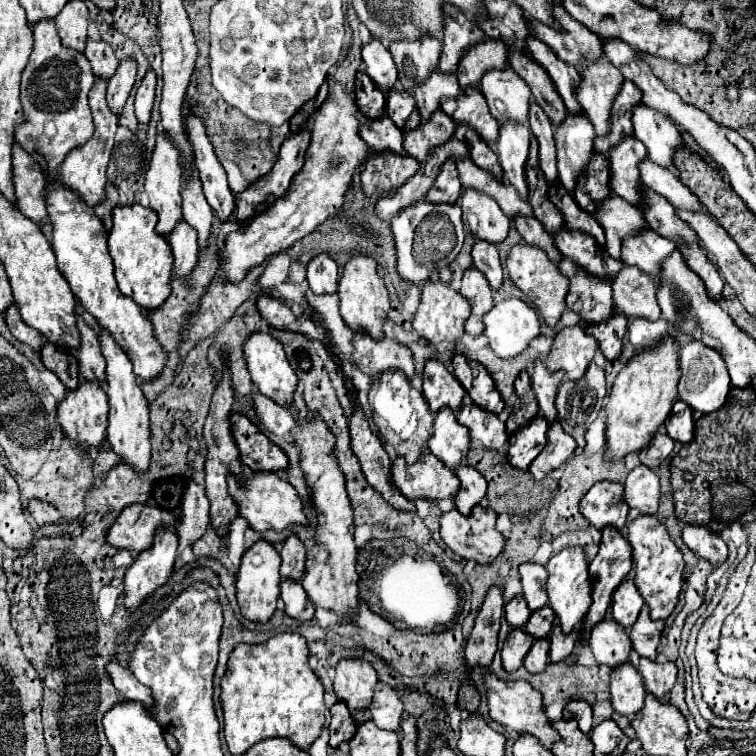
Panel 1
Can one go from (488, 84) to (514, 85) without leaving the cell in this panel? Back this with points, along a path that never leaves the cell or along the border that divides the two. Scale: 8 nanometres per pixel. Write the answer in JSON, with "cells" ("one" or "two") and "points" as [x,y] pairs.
{"cells":"one","points":[[501,85]]}

